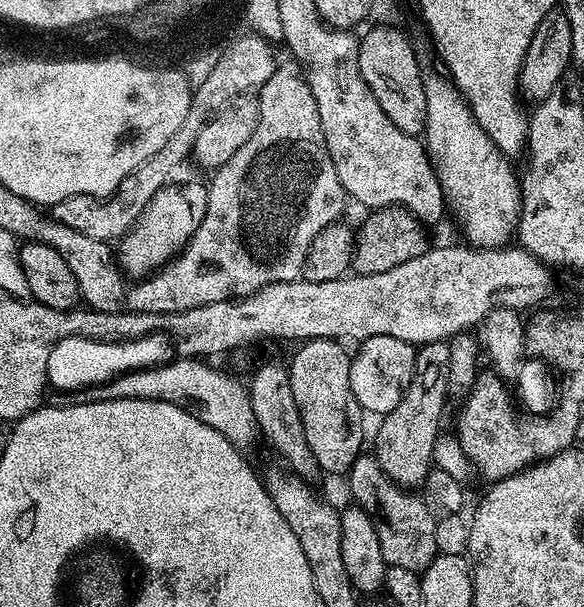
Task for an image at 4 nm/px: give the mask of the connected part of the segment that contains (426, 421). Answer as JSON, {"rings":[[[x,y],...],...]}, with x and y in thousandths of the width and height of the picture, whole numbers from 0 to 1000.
{"rings":[[[745,562],[735,568],[723,568],[712,575],[712,596],[702,631],[692,641],[688,657],[675,677],[656,682],[649,689],[651,702],[644,707],[644,741],[640,751],[654,776],[676,799],[687,802],[724,801],[735,773],[741,771],[738,743],[748,715],[757,710],[753,692],[760,687],[760,659],[771,654],[765,634],[769,616],[771,572],[765,562]]]}

